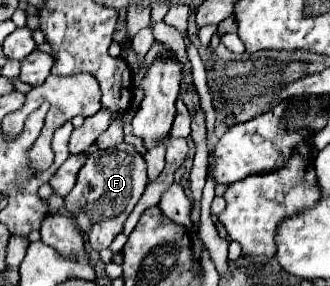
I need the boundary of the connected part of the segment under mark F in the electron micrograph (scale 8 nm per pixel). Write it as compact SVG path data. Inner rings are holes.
M119 144L109 150L97 150L87 156L77 174L75 188L65 196L65 208L85 232L89 246L99 252L109 248L115 236L123 230L123 222L133 212L147 186L147 166L143 156L131 144Z

